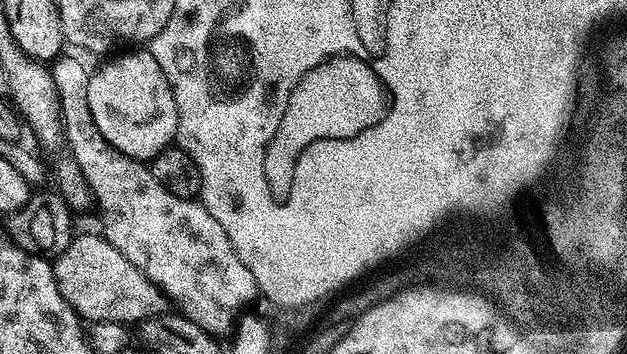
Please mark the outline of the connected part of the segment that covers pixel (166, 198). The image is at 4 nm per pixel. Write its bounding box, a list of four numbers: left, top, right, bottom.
[53,57,260,337]

